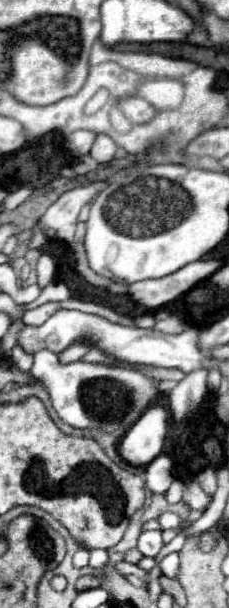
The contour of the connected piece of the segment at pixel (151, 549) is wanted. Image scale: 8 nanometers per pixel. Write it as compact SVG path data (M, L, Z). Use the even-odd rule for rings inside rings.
M146 530L146 532L142 532L138 546L140 546L140 550L142 550L144 556L152 556L152 558L158 556L160 548L164 546L162 532L158 532L158 530Z

